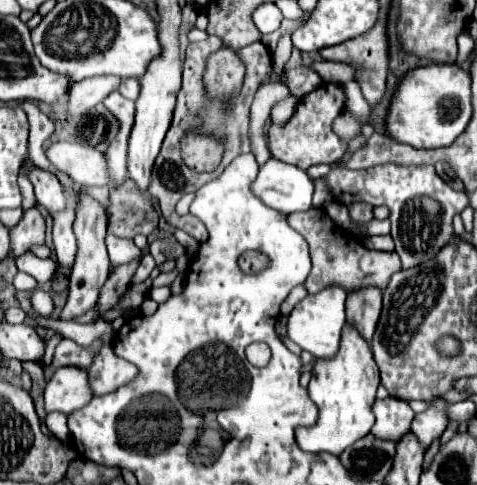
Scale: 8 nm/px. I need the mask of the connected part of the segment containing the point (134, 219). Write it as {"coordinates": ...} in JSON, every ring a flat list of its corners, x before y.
{"coordinates":[[127,178,127,182,111,192,111,206,109,212,109,232,119,238,133,238,135,234,149,236,157,224,159,214,153,208,151,196,139,192,135,182]]}

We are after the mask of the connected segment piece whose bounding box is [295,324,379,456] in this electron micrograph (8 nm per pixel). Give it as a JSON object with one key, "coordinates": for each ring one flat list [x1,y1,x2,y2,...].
{"coordinates":[[351,324,343,328,343,340,339,352,331,360,313,360,309,382,309,396,319,406,319,420,311,428,299,428,295,432,299,448,307,452,331,452,339,456,353,442,369,434,375,416,371,412,371,404,375,400,375,392,379,386,379,368,373,360,371,346]]}

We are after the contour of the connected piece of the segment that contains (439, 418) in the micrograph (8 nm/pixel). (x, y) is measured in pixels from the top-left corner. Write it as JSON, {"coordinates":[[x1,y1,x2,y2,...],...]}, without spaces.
{"coordinates":[[435,400,435,406,417,414,413,420,413,428,411,432,415,434,415,438,419,440,419,444,423,444,423,448,427,450,433,440,437,440,443,430,447,428,447,416,445,416,445,402,443,400]]}

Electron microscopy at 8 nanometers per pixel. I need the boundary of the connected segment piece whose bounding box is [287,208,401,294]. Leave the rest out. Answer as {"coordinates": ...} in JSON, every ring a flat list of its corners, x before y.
{"coordinates":[[309,208,305,212,295,212,287,216,287,222,307,240,309,244,309,254,311,254,311,274,305,280,305,286,309,290,309,294,315,294,319,290,323,290,329,284,339,284,343,286,347,292,349,290,357,290,363,286,377,286,377,288,385,288,389,278,401,268,401,260,397,256,397,252,379,252,379,250,367,250,363,244,359,244,359,240,355,238,355,234,341,230,327,214,323,208]]}

